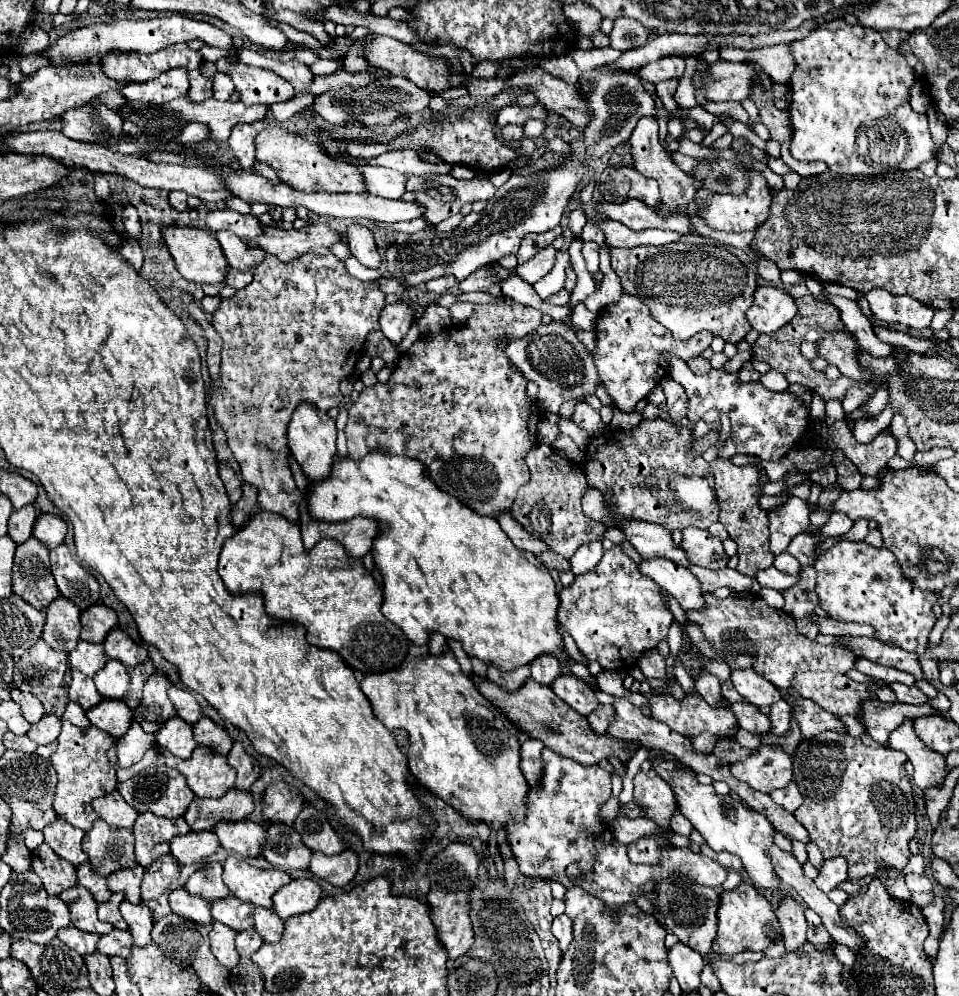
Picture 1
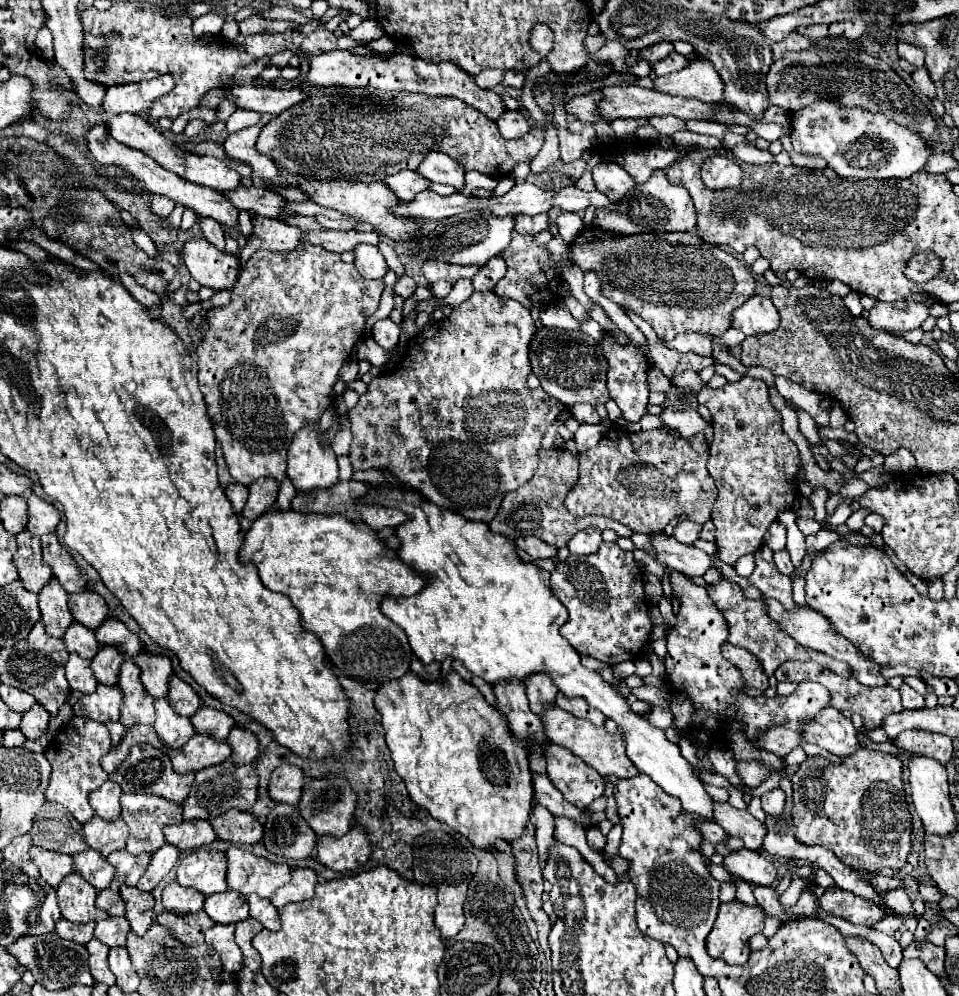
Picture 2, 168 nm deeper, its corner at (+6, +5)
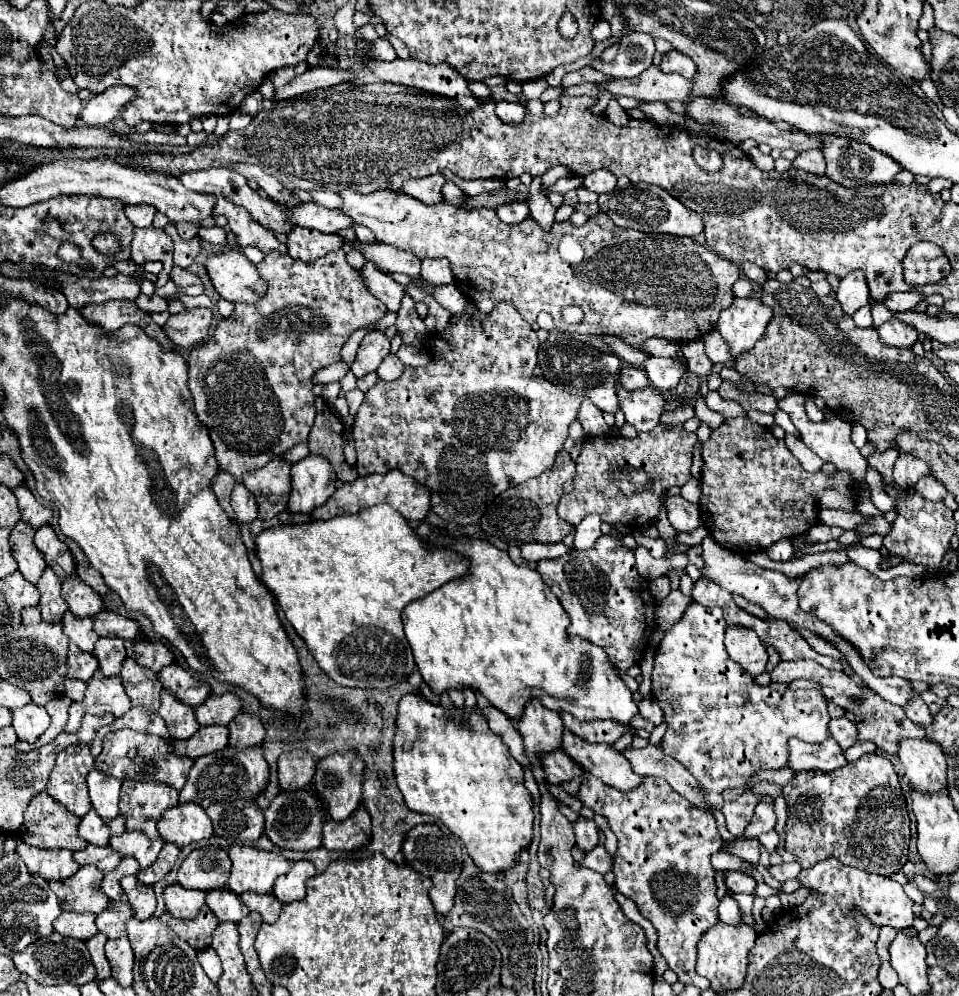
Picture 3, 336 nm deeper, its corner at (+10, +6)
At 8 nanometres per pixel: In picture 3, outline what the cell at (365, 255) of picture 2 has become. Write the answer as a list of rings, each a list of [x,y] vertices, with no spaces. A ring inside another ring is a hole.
[[[366,261],[366,265],[360,269],[364,283],[368,285],[368,291],[378,297],[382,303],[386,303],[388,311],[398,311],[400,301],[404,295],[404,287],[396,283],[386,271],[382,271],[374,261]]]

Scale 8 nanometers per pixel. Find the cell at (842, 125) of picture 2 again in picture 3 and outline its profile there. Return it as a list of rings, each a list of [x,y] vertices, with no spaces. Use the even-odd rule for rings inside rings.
[[[818,133],[822,143],[822,155],[826,159],[826,177],[832,177],[832,181],[844,185],[844,187],[860,187],[870,183],[892,183],[894,177],[902,171],[902,165],[898,161],[892,161],[886,153],[876,153],[864,143],[852,141],[848,137],[840,137],[834,133]]]

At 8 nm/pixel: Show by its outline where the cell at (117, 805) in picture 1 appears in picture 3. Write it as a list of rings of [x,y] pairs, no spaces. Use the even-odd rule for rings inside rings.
[[[92,771],[88,775],[88,791],[90,791],[90,801],[94,811],[104,819],[112,821],[118,815],[118,795],[120,795],[120,781],[100,773]]]

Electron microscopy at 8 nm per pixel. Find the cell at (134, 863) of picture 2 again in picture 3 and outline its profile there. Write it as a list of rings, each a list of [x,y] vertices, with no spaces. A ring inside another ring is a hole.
[[[126,831],[120,837],[112,837],[110,839],[110,847],[114,851],[118,851],[122,857],[134,857],[140,863],[140,871],[148,869],[148,865],[152,865],[160,853],[164,845],[164,839],[148,839],[144,833],[130,833]]]

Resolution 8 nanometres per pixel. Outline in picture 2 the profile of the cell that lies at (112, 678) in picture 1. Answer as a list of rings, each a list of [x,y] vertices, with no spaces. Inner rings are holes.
[[[102,646],[92,660],[94,676],[100,684],[114,686],[118,682],[118,670],[124,662],[124,654],[116,646]]]

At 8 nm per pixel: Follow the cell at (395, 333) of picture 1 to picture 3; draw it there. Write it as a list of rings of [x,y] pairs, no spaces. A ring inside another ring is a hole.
[[[368,331],[360,343],[360,349],[350,369],[360,379],[376,371],[388,353],[390,353],[390,339],[382,331]]]

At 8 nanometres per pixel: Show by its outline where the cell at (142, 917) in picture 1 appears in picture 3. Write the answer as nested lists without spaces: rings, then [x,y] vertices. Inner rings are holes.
[[[136,875],[122,877],[120,885],[122,885],[124,893],[128,895],[128,901],[130,901],[130,907],[134,911],[134,917],[138,921],[146,921],[148,917],[152,917],[152,913],[156,909],[154,889],[150,885],[140,885]]]

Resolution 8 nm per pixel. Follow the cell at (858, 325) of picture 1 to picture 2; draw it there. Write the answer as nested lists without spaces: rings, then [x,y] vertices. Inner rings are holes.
[[[852,290],[848,296],[844,296],[844,304],[846,304],[846,308],[848,308],[854,316],[860,316],[860,312],[864,310],[862,304],[860,304],[860,294],[854,292],[854,290]]]

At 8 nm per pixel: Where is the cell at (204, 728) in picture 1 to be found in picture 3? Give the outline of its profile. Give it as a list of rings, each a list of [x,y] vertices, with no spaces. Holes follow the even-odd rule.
[[[226,693],[226,695],[220,695],[220,697],[210,695],[202,705],[194,707],[194,713],[196,713],[196,721],[200,725],[228,725],[240,713],[240,699],[232,693]]]

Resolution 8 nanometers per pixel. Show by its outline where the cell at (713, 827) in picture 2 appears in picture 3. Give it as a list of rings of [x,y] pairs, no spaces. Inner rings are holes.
[[[738,837],[738,839],[730,841],[730,843],[724,843],[722,845],[722,851],[730,853],[730,855],[736,855],[740,859],[746,859],[752,865],[756,865],[758,859],[760,859],[760,843],[758,843],[758,839]]]

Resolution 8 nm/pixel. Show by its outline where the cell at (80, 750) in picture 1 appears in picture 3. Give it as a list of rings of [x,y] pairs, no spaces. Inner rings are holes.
[[[68,745],[56,757],[48,779],[48,795],[60,801],[76,817],[84,817],[92,805],[86,789],[86,777],[94,769],[94,757],[88,745]]]

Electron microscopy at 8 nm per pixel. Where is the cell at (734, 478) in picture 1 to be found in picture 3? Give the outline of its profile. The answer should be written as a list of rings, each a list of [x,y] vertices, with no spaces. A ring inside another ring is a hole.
[[[748,415],[724,419],[724,423],[712,431],[708,443],[702,449],[704,467],[702,467],[702,497],[700,509],[704,515],[704,527],[712,535],[712,539],[724,549],[732,549],[734,553],[758,553],[768,545],[790,539],[806,533],[816,523],[816,503],[824,489],[832,487],[840,493],[852,495],[854,481],[848,473],[840,473],[830,479],[824,473],[806,473],[800,461],[790,453],[784,439],[776,439],[768,427],[758,425]]]

